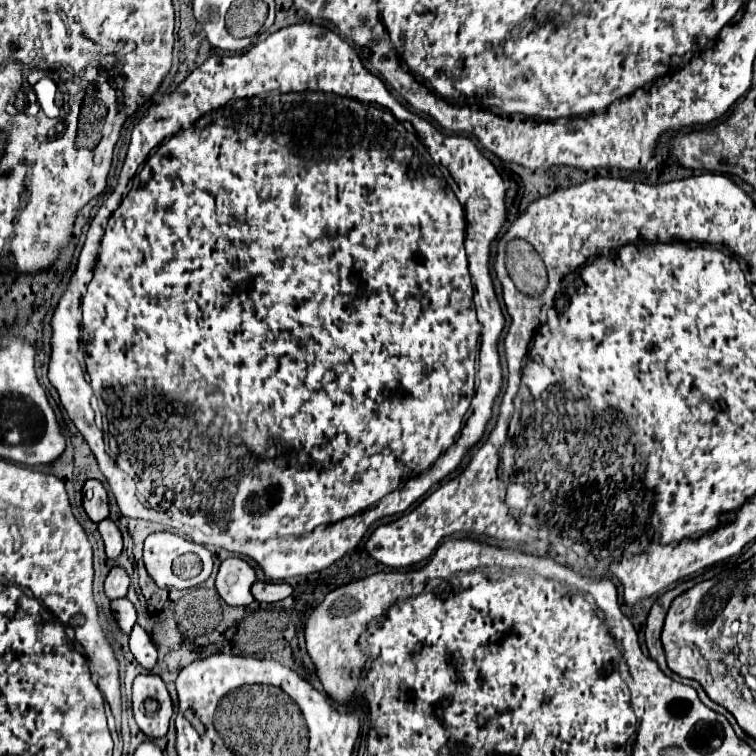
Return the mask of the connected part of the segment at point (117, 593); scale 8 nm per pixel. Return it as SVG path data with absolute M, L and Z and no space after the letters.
M113 567L105 579L105 595L113 601L113 599L121 599L127 595L127 587L129 587L129 577L125 573L125 569L121 567Z

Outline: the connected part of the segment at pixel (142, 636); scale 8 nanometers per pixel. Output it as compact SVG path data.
M135 625L129 635L129 649L141 667L145 667L149 671L155 667L157 649L155 649L151 637L145 633L145 629L141 629L139 625Z

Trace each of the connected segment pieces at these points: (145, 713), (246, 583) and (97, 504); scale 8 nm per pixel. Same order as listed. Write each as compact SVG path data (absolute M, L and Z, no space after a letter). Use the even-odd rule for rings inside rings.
M137 675L133 681L133 717L149 739L167 735L173 703L157 675Z
M229 557L217 573L217 593L227 605L249 605L253 601L251 585L257 581L255 569L241 557Z
M89 479L83 485L83 509L89 515L89 519L93 523L101 523L103 519L109 517L109 503L107 503L107 491L105 487L95 481Z

